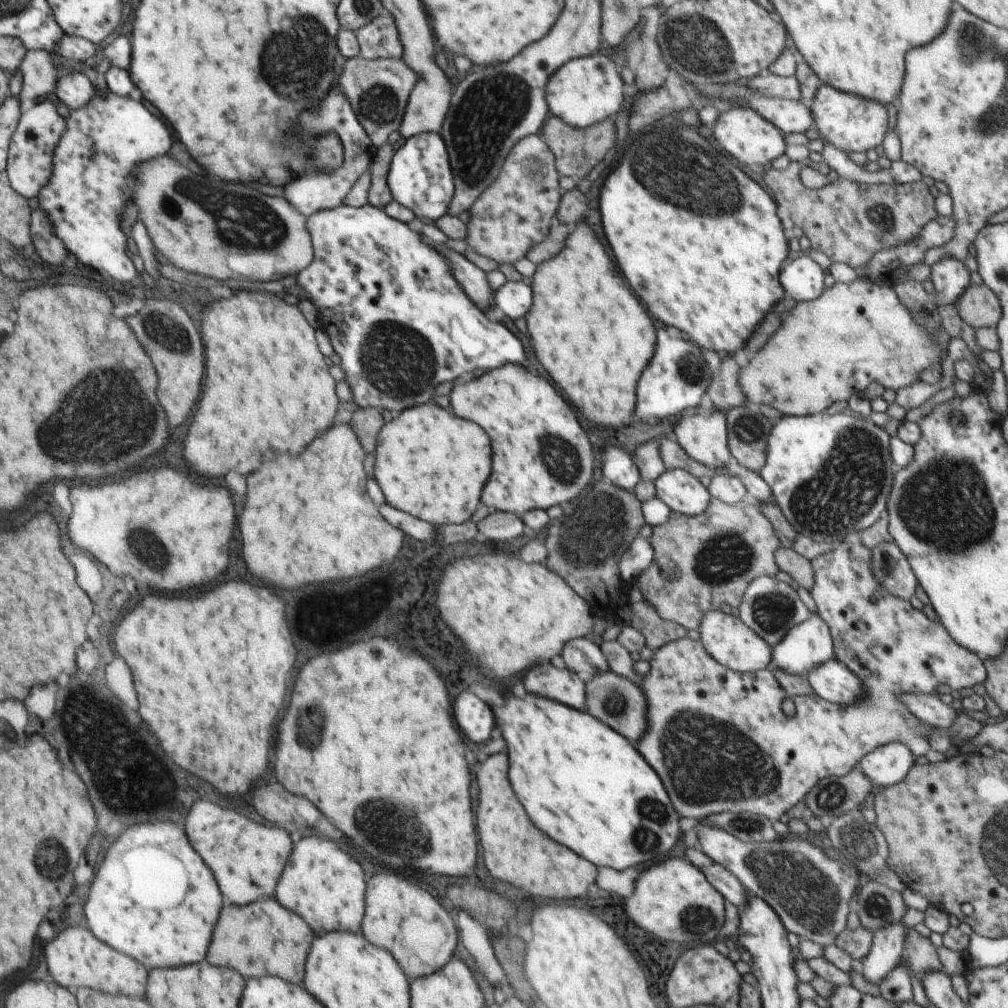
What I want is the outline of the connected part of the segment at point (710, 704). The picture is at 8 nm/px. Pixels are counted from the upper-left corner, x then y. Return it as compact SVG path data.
M850 538L844 540L842 543L836 544L832 551L812 560L811 564L814 568L815 584L809 592L814 601L816 601L818 616L820 616L821 620L824 620L824 623L829 627L829 632L833 639L835 659L846 664L848 668L850 668L850 671L854 672L860 678L860 681L864 684L867 696L864 698L864 701L857 701L856 705L840 706L831 704L816 694L811 696L795 695L792 696L792 700L796 705L796 714L790 718L790 716L786 716L782 711L782 702L787 697L787 693L781 688L775 674L772 674L773 669L771 667L761 669L754 673L732 671L722 664L719 664L716 660L713 660L704 651L700 641L693 641L687 636L670 642L663 648L657 649L654 651L654 657L650 662L650 672L642 678L640 684L647 697L649 730L645 733L643 738L641 737L639 741L640 748L638 748L638 750L640 750L640 754L644 754L644 758L648 760L648 764L656 770L656 774L658 774L668 795L672 798L673 808L679 813L680 817L690 817L700 820L725 811L732 813L750 811L753 814L767 817L772 822L778 821L788 809L803 800L806 794L815 788L816 782L830 777L848 775L848 772L858 767L866 754L873 752L876 748L894 742L903 743L910 750L914 758L917 758L926 754L930 749L927 742L928 735L932 733L936 733L938 736L947 735L946 730L932 728L922 723L918 718L915 718L906 709L906 706L903 706L902 696L908 693L933 694L934 692L940 692L940 684L948 684L948 688L951 688L955 692L958 689L980 688L980 684L985 685L987 671L980 656L976 656L975 653L960 647L948 635L948 632L939 621L933 622L929 620L922 611L915 610L909 601L887 594L871 574L871 550L866 548L858 539Z

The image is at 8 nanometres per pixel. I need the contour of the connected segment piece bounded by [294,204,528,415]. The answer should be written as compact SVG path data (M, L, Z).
M342 204L339 207L322 210L322 212L316 212L314 216L309 216L306 228L308 228L308 234L312 238L314 258L308 268L298 272L294 278L298 282L298 286L308 292L308 300L318 309L322 328L328 332L328 336L332 340L332 348L340 356L340 366L346 374L345 382L351 390L354 402L360 408L390 410L394 415L397 415L407 408L414 408L418 404L430 402L430 390L434 392L434 388L442 382L456 380L456 378L468 374L470 370L486 372L486 370L500 368L502 364L508 364L508 362L528 368L528 358L526 358L522 342L506 328L506 325L490 318L483 309L478 308L468 298L464 288L456 282L456 276L452 276L452 268L446 264L444 256L440 256L440 252L436 252L436 247L417 231L417 227L413 229L413 225L394 219L387 215L384 209L374 208L370 204L359 208Z

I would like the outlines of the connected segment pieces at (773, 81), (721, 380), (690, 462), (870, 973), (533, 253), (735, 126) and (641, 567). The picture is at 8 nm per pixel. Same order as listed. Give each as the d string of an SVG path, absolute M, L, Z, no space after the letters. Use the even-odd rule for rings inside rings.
M763 72L761 75L750 78L746 83L758 93L769 95L770 97L784 98L792 101L800 101L800 84L795 76L780 77L770 72Z
M733 356L722 360L720 375L713 377L707 394L716 411L728 412L732 408L741 407L747 397L739 386L741 368Z
M663 437L658 441L659 454L666 471L673 469L686 470L696 479L706 476L710 480L714 477L714 469L709 469L704 464L689 458L686 452L676 442L671 442L668 438Z
M902 922L887 925L872 934L869 953L860 961L862 976L870 984L880 984L884 978L898 966L900 957L904 956L906 930Z
M554 220L544 241L530 247L526 257L536 265L552 259L563 250L565 240L574 229L574 225L564 226L559 221Z
M735 107L728 112L720 113L714 126L714 138L724 148L724 152L734 157L744 166L756 166L765 169L772 161L785 154L788 148L782 132L774 124L768 123L752 108Z
M640 535L630 544L630 547L621 555L619 572L626 581L636 582L637 577L646 571L654 562L655 553L649 540Z

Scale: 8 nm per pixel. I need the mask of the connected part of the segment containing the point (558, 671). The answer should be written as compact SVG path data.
M548 662L534 666L526 678L524 686L528 692L550 698L564 706L572 706L576 710L582 710L586 706L587 691L586 684L574 673L567 668L556 668L550 666Z

